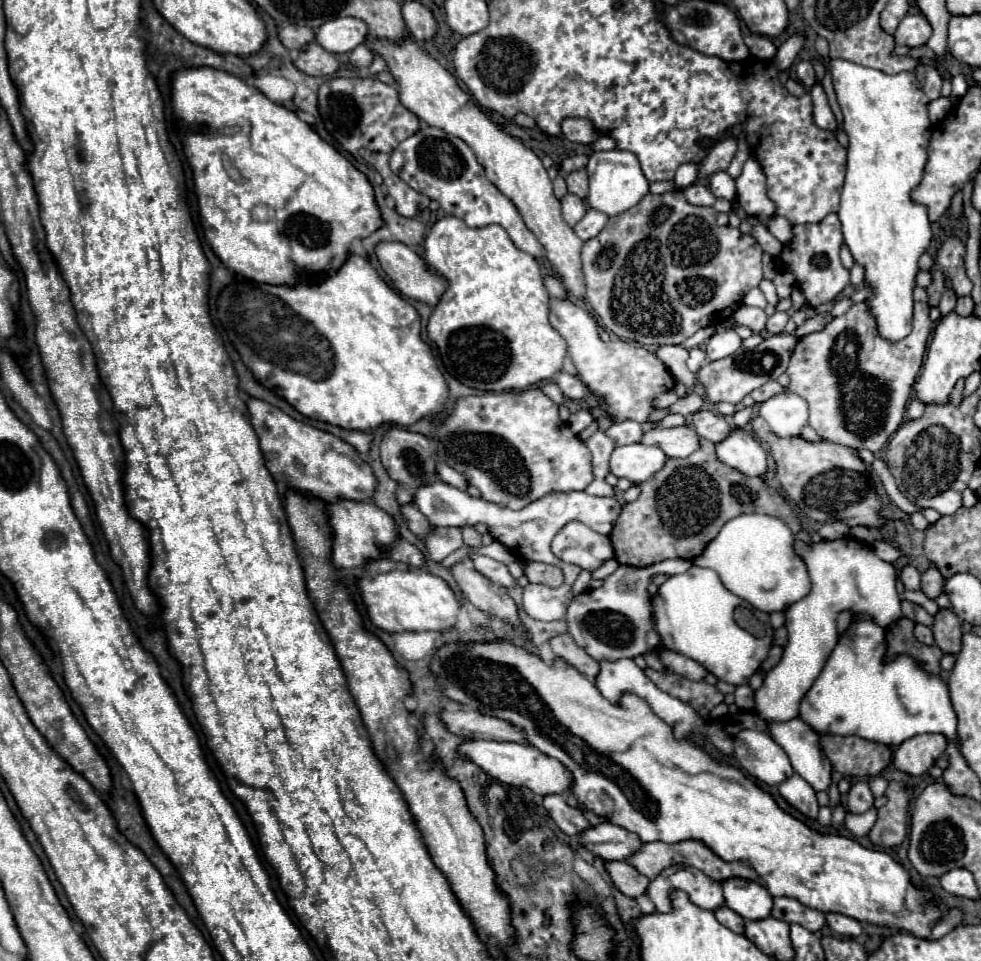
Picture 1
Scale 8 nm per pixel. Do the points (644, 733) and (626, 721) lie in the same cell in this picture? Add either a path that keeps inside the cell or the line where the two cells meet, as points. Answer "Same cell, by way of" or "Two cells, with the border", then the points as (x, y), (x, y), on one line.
Same cell, by way of (634, 731)

